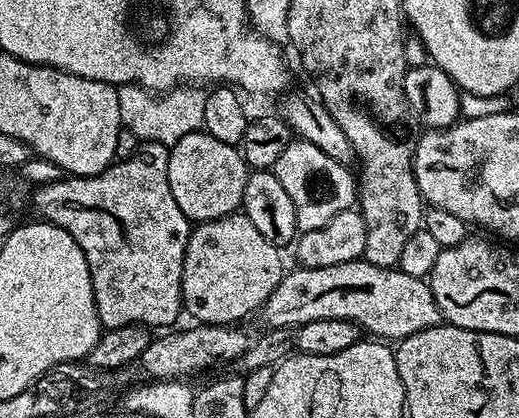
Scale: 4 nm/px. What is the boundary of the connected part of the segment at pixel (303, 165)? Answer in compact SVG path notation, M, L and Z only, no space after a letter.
M291 141L288 149L284 149L284 153L280 153L280 161L276 161L272 170L276 177L280 177L280 185L284 185L288 197L292 197L299 232L320 229L324 225L328 225L328 221L332 221L332 217L336 217L336 213L344 213L355 206L356 179L353 174L350 176L351 168L340 161L332 161L332 157L328 157L328 153L324 153L324 149L320 149L316 145L305 141Z

